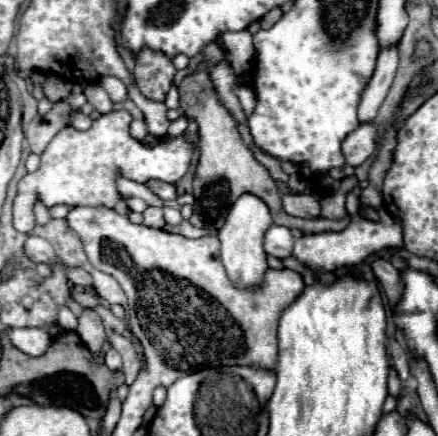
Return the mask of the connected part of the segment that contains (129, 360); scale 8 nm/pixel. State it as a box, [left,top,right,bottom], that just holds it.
[111,334,141,384]

